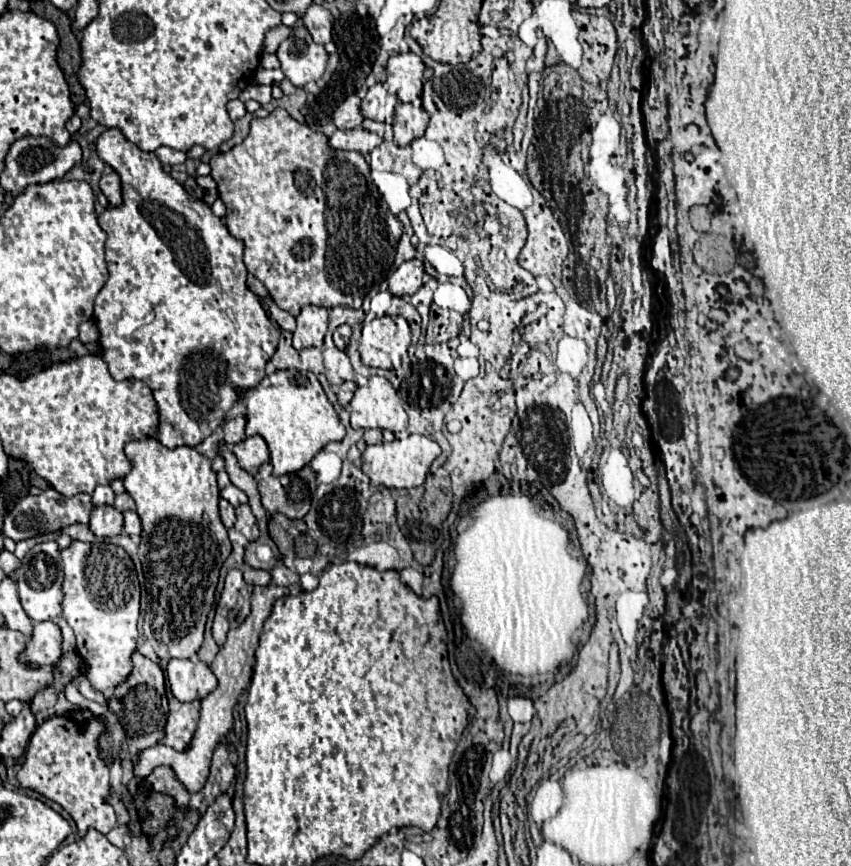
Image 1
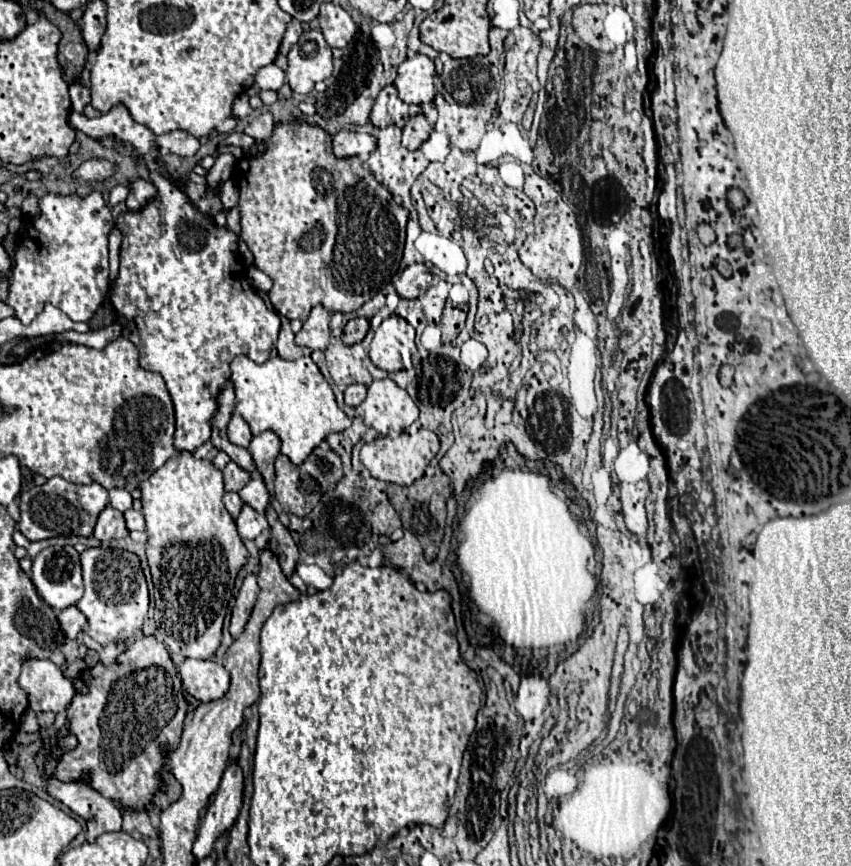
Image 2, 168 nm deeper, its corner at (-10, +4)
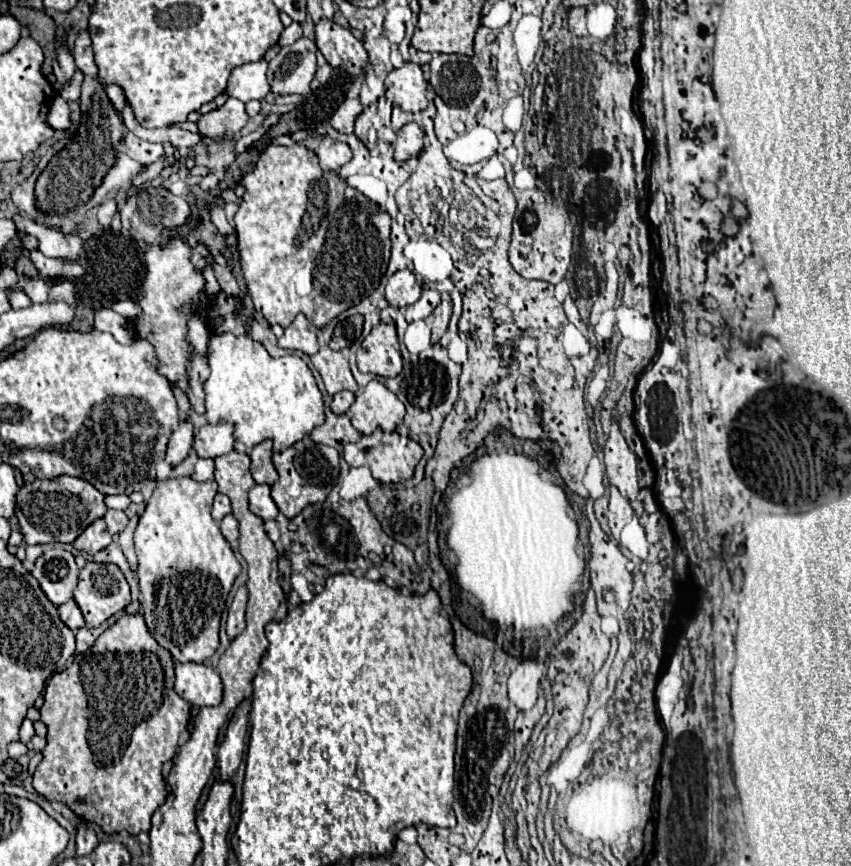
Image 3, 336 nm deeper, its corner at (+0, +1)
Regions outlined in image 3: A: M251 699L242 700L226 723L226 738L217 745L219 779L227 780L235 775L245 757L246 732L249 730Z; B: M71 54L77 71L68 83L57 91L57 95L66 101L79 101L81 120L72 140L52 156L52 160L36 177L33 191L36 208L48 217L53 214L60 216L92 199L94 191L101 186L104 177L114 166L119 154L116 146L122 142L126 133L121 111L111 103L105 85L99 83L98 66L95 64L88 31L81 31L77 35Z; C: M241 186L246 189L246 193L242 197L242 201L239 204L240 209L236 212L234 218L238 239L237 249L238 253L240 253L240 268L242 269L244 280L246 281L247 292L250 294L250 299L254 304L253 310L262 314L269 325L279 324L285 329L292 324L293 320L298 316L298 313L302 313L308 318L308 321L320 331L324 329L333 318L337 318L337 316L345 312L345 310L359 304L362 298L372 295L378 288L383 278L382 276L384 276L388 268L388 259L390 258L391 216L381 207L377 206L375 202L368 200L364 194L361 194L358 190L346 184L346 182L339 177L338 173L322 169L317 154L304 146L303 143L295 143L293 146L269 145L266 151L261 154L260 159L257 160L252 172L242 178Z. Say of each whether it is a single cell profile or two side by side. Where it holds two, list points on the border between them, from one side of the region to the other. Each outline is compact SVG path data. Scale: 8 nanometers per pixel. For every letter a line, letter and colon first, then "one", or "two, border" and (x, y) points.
A: one
B: two, border (77, 71), (82, 74), (79, 100)
C: one

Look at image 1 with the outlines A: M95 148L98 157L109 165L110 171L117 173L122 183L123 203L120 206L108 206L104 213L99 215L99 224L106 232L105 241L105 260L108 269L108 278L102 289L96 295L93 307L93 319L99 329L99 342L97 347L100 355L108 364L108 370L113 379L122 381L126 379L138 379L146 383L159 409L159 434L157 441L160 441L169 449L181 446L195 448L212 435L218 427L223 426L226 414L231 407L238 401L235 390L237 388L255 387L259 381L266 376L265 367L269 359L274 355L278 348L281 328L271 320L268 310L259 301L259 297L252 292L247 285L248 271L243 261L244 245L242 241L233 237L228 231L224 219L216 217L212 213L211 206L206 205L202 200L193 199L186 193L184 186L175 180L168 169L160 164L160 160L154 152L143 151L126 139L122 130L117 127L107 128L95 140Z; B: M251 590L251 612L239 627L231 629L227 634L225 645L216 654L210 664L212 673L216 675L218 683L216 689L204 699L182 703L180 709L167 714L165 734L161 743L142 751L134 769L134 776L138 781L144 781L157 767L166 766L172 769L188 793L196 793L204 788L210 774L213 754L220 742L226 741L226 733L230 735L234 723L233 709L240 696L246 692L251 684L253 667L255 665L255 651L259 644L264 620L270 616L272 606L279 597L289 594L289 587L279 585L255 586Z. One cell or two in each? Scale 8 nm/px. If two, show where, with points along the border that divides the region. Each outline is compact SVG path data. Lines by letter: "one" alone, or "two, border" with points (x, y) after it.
A: one
B: two, border (200, 700), (197, 723), (185, 747), (177, 749), (160, 743)

